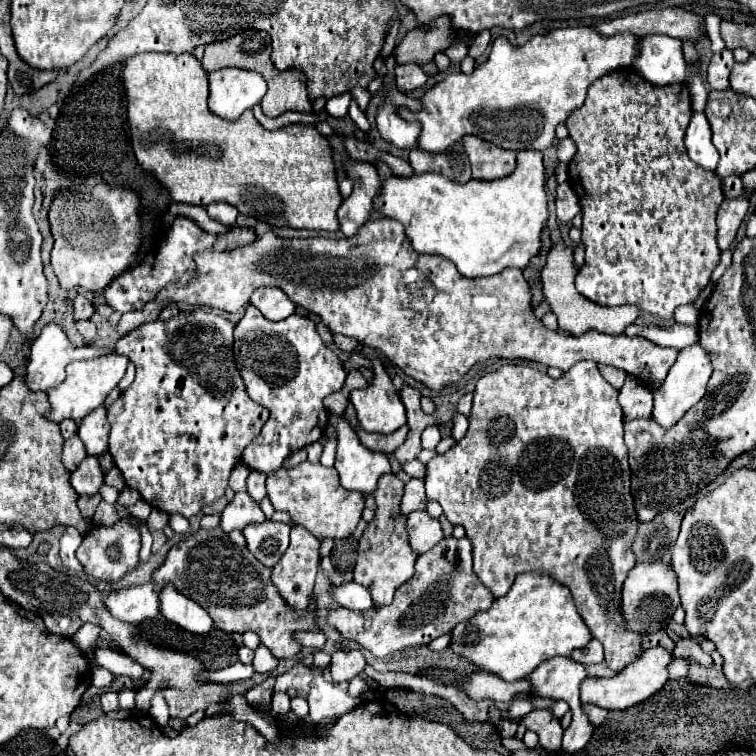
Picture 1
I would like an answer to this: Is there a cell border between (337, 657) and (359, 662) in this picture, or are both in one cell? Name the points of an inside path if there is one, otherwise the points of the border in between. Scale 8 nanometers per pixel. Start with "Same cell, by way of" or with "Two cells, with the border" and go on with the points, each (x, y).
Same cell, by way of (351, 660)

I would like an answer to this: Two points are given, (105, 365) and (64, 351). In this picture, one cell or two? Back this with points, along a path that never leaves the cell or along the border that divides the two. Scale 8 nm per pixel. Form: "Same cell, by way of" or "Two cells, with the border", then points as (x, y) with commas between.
Two cells, with the border (47, 393), (64, 382), (65, 367), (68, 364), (80, 360), (91, 360), (92, 358), (105, 356), (115, 351)

